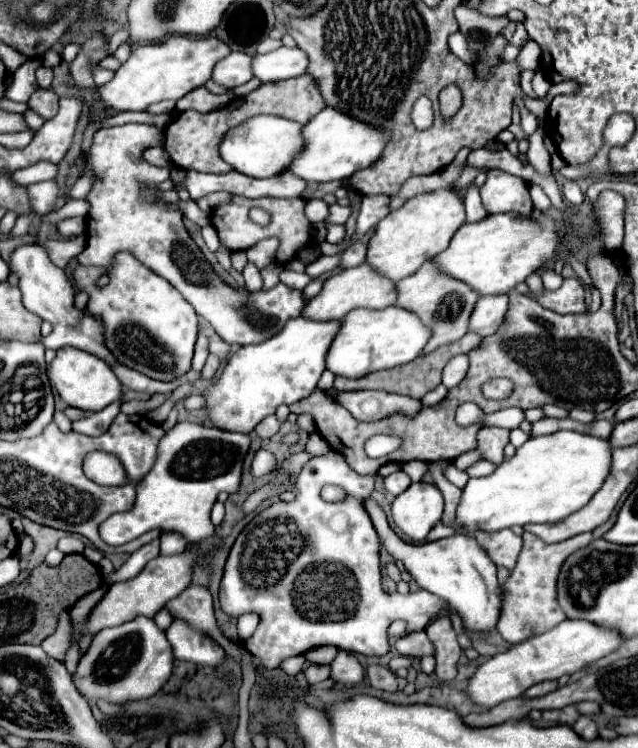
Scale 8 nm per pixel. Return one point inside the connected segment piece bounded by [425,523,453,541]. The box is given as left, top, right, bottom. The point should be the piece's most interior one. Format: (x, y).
(438, 531)

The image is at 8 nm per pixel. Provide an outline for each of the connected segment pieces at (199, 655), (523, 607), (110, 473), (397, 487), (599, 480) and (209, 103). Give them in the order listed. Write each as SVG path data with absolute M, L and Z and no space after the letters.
M173 621L165 635L169 635L175 659L215 669L227 661L225 651L211 637L205 637L203 633L189 629L189 625L185 625L183 621Z
M527 531L523 533L523 549L519 553L515 571L509 573L503 585L505 599L497 631L505 641L513 643L513 639L529 639L533 635L541 635L543 631L549 631L551 627L559 625L565 619L565 613L557 605L557 591L555 591L557 573L561 569L561 561L565 561L569 553L575 553L577 549L589 545L591 541L593 541L591 533L581 533L567 541L545 545L545 541L541 541L537 535Z
M91 451L83 459L83 471L85 475L99 485L123 485L127 483L125 467L121 467L121 461L105 451Z
M397 471L397 473L391 473L389 477L385 477L383 483L385 483L385 489L391 495L399 495L399 493L403 493L411 485L411 479L403 471Z
M557 431L553 435L529 437L529 441L521 445L513 457L507 457L501 465L497 465L497 469L491 475L467 481L463 495L459 499L453 527L465 529L467 537L475 537L477 531L495 533L513 525L557 523L575 513L577 509L581 509L595 495L595 491L603 485L607 477L609 461L611 461L611 451L605 439L597 439L575 431Z
M197 87L197 89L189 91L185 97L181 97L177 101L177 111L195 109L195 111L207 113L207 111L213 111L213 109L223 107L225 103L229 103L229 99L233 99L233 93L231 91L227 91L225 95L213 95L205 87Z

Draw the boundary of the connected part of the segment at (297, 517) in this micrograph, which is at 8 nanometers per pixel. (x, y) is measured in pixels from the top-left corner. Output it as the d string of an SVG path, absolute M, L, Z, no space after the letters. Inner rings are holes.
M329 451L327 455L323 455L323 457L319 457L319 459L317 459L317 457L315 457L315 459L309 459L309 461L305 463L303 471L301 471L299 477L297 477L297 485L295 485L297 495L295 495L295 499L293 499L291 503L277 501L277 503L269 505L267 509L263 509L259 515L255 515L253 521L249 521L249 523L245 525L245 529L239 533L237 541L233 543L231 553L229 553L225 563L224 573L220 583L219 603L221 609L223 609L229 617L239 617L239 615L251 613L251 611L253 611L253 613L259 613L259 617L261 617L259 629L253 633L251 639L245 641L245 647L247 647L249 653L253 653L255 657L261 659L263 667L275 669L283 659L293 657L293 655L303 655L303 653L307 653L309 649L323 647L323 645L333 645L333 647L337 647L337 649L345 649L345 651L359 653L359 655L371 655L371 657L373 657L373 655L377 655L377 657L379 657L379 655L387 655L389 649L391 649L391 647L389 647L389 639L387 639L387 627L389 627L395 619L407 621L407 631L421 631L431 619L435 619L437 615L443 613L443 601L441 601L437 595L433 595L433 593L427 593L427 591L419 589L419 591L407 593L407 595L401 595L401 593L389 595L389 593L385 593L383 587L381 587L381 573L379 573L379 549L381 549L381 543L379 543L379 537L377 537L377 533L375 533L375 529L373 529L373 525L371 525L369 515L365 515L363 505L361 505L361 501L363 501L365 497L371 495L376 477L377 475L375 475L375 473L373 473L373 475L359 475L359 473L355 473L353 469L349 469L349 465L345 465L345 459L341 459L339 453L333 453L333 451ZM325 485L339 485L339 487L343 487L343 489L349 493L349 497L345 499L345 503L327 503L327 501L323 501L321 495L319 495L319 491L321 491Z

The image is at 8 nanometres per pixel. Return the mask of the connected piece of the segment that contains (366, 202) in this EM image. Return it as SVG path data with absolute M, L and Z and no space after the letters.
M369 195L369 197L363 197L363 203L361 203L361 213L357 217L357 231L353 235L355 237L361 237L369 227L377 225L387 213L389 213L389 197L385 195Z

